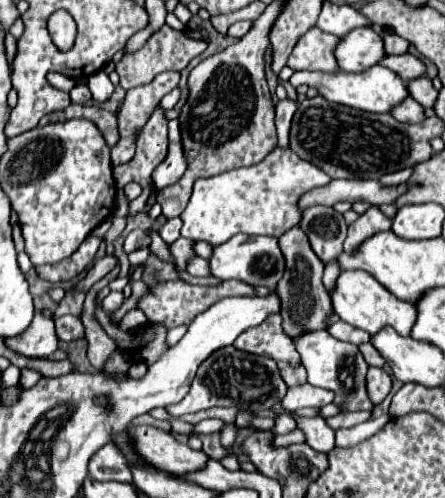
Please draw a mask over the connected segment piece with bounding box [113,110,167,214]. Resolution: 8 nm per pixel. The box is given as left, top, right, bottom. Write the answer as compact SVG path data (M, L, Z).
M155 110L137 138L137 152L133 160L113 168L113 178L117 186L125 186L133 180L143 186L143 194L129 202L129 214L137 214L145 206L149 196L151 172L165 158L165 154L167 154L167 118L163 110Z

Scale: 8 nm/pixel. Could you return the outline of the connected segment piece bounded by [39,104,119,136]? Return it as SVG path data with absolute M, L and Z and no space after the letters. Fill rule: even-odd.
M69 104L61 112L53 112L41 118L39 126L51 124L51 122L63 122L71 118L87 118L97 124L97 128L103 132L103 136L119 136L117 132L117 116L113 112L107 112L99 106L79 106L79 104Z

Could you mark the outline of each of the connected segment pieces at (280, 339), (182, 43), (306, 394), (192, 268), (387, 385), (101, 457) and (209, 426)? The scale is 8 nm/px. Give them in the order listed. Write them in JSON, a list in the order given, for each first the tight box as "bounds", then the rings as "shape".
[{"bounds":[235,314,301,366],"shape":[[[271,314],[261,326],[241,332],[239,338],[235,340],[235,348],[259,356],[269,356],[277,362],[283,360],[291,366],[301,364],[299,352],[295,350],[293,340],[285,334],[279,314]]]},{"bounds":[115,26,207,90],"shape":[[[161,26],[149,40],[147,44],[135,52],[135,54],[127,54],[123,56],[117,64],[115,64],[115,70],[117,74],[121,76],[121,86],[125,90],[132,89],[133,86],[143,86],[143,84],[149,84],[157,74],[161,72],[167,72],[167,70],[183,70],[189,60],[197,54],[201,54],[203,50],[207,48],[207,42],[205,40],[193,40],[191,36],[187,36],[187,32],[183,30],[175,30],[171,26]]]},{"bounds":[283,384,335,412],"shape":[[[303,384],[303,386],[295,386],[295,388],[287,390],[287,394],[283,398],[283,408],[287,408],[289,412],[295,412],[295,410],[307,408],[307,406],[321,408],[321,406],[331,404],[333,398],[335,398],[335,392],[331,392],[331,390]]]},{"bounds":[187,258,211,276],"shape":[[[193,258],[189,264],[187,264],[187,272],[191,276],[211,276],[209,272],[209,262],[205,258]]]},{"bounds":[367,366,391,404],"shape":[[[371,366],[367,372],[367,394],[373,404],[383,402],[383,398],[391,390],[391,376],[385,368],[375,368]]]},{"bounds":[89,444,131,482],"shape":[[[105,444],[91,456],[89,460],[89,476],[99,482],[117,480],[117,482],[131,482],[129,462],[121,456],[115,444]]]},{"bounds":[195,418,225,434],"shape":[[[209,418],[209,420],[203,420],[195,426],[195,434],[211,434],[211,432],[219,432],[221,428],[225,426],[223,420],[217,420],[217,418]]]}]

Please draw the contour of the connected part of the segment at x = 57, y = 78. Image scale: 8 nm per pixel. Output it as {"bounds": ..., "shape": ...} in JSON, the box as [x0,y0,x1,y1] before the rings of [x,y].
{"bounds":[47,72,75,92],"shape":[[[55,72],[49,74],[47,80],[49,80],[51,86],[55,86],[55,88],[59,88],[59,90],[63,90],[63,92],[65,92],[65,90],[69,92],[69,90],[75,86],[75,80],[73,80],[73,78],[67,78],[67,76],[63,76],[63,74],[55,74]]]}

